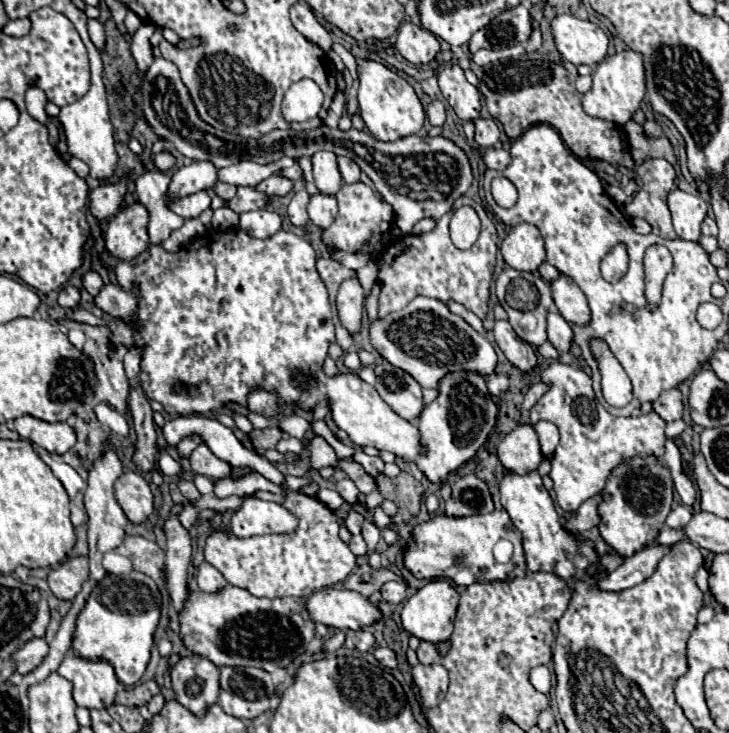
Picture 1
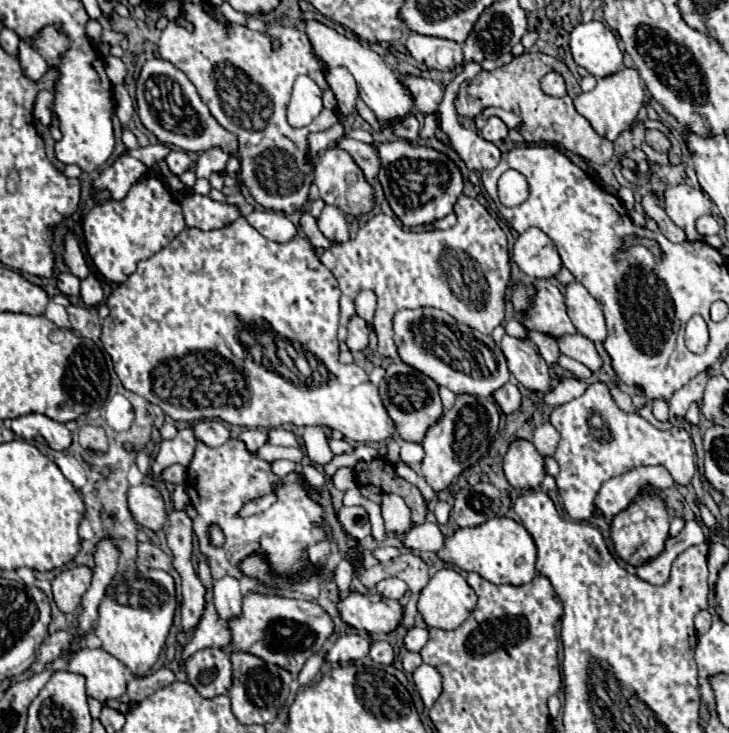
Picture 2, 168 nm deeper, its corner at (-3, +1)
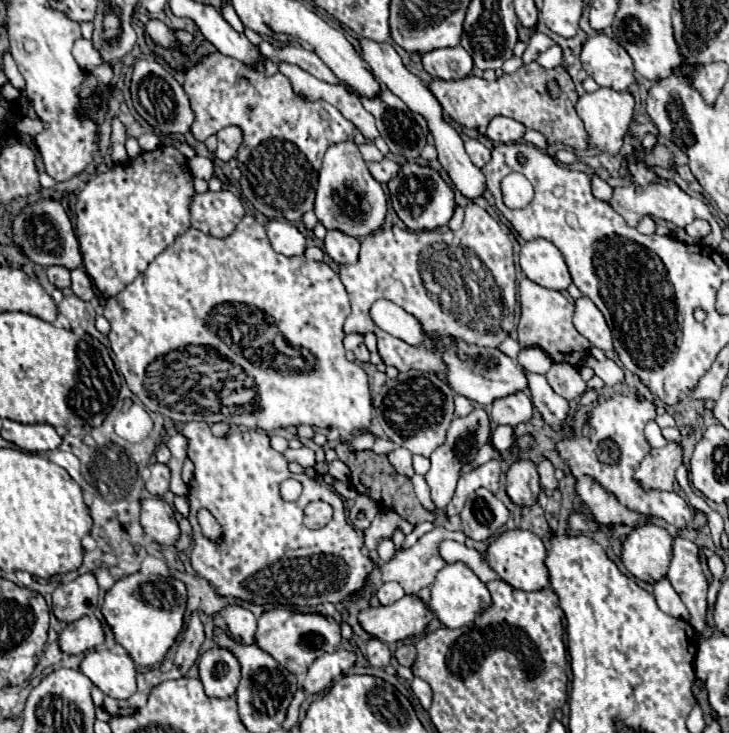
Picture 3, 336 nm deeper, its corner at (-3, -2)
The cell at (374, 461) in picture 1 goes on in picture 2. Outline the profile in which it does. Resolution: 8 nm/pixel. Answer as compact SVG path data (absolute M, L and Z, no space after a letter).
M329 439L329 447L335 455L351 455L355 451L355 447L351 443L347 443L345 439L341 441L335 441L335 439Z

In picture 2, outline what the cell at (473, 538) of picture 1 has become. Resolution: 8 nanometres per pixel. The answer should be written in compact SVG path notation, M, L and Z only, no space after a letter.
M493 517L483 525L457 529L453 535L445 537L443 547L437 551L437 557L439 561L455 565L465 573L479 573L491 583L521 585L529 583L537 575L535 553L535 543L521 523L509 517Z

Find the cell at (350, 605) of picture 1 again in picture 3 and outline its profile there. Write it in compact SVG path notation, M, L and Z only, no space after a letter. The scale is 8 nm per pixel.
M405 594L401 600L389 606L365 608L359 612L361 626L383 642L401 642L413 636L421 636L433 620L431 608L419 598Z

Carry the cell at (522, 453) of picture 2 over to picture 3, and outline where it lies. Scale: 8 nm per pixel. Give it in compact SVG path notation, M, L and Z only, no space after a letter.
M529 460L513 462L505 476L505 490L511 502L521 508L537 504L541 486L539 486L539 474L535 470L535 464Z

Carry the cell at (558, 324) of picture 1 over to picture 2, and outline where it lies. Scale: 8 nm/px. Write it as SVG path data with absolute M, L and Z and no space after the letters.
M567 333L567 335L561 335L557 337L557 345L559 345L559 351L565 353L567 357L583 363L585 367L589 367L593 373L599 371L601 367L601 359L595 351L595 345L593 341L589 341L587 337L583 337L581 333Z

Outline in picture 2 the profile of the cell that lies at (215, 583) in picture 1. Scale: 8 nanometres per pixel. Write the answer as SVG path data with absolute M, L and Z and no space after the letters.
M225 575L213 581L213 605L221 619L231 619L241 611L241 591L235 577Z

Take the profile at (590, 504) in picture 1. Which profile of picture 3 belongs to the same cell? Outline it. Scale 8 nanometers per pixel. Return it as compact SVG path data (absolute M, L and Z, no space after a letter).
M669 442L665 448L651 450L647 458L641 462L635 478L643 484L643 488L659 488L659 490L673 490L675 484L675 470L681 466L683 460L683 446L677 442Z

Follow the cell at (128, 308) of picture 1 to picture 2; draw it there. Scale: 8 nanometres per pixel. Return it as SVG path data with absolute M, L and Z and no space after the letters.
M89 275L87 279L83 279L81 281L81 299L85 301L85 305L89 305L89 307L95 307L95 305L99 305L101 301L103 301L103 287L101 287L101 283L97 281L97 277L95 275Z

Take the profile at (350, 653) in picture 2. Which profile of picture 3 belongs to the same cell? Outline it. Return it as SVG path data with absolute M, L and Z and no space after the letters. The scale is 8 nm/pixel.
M335 650L335 652L325 653L317 658L307 670L307 674L301 682L301 688L307 694L319 694L325 688L329 688L337 676L343 674L345 666L347 668L353 666L353 662L355 662L355 654L349 650Z

